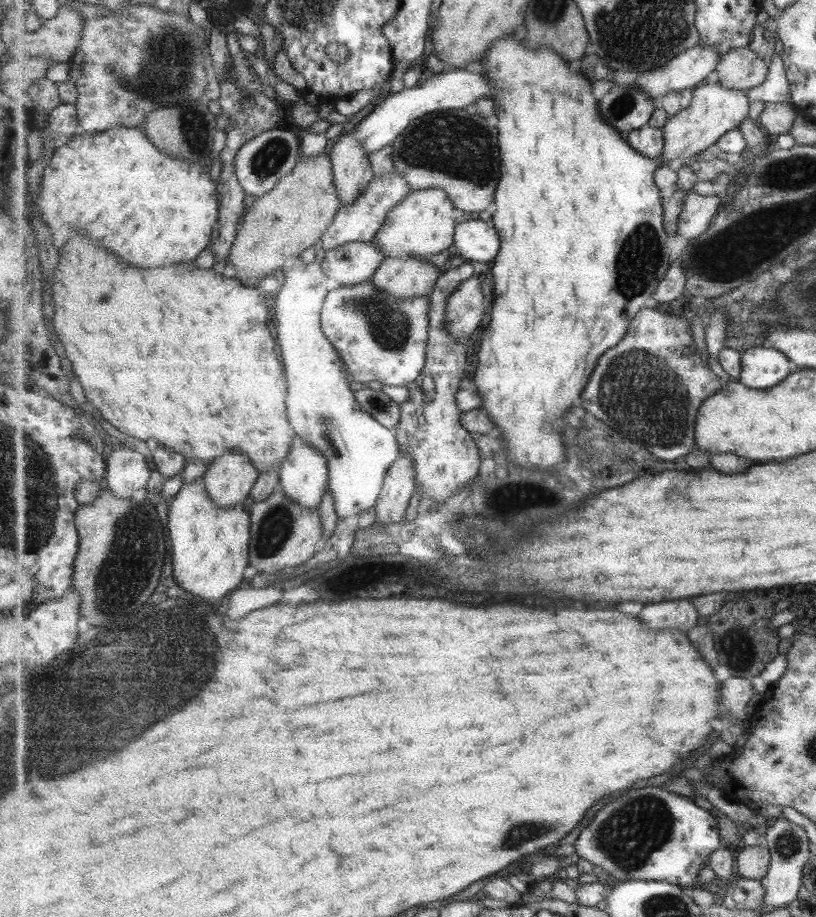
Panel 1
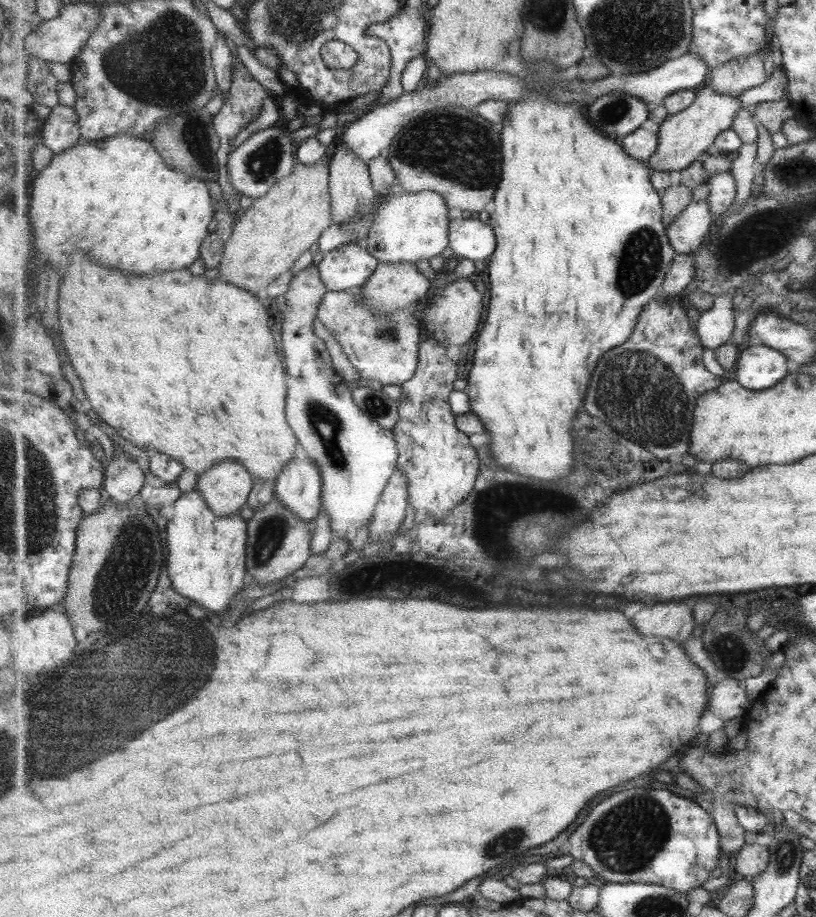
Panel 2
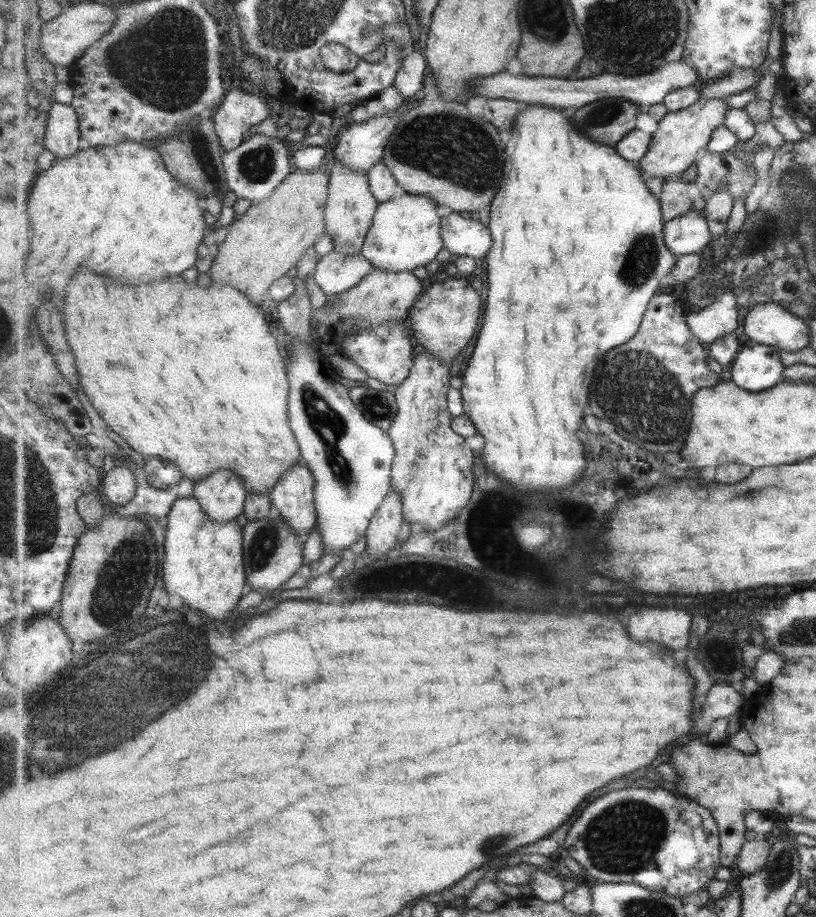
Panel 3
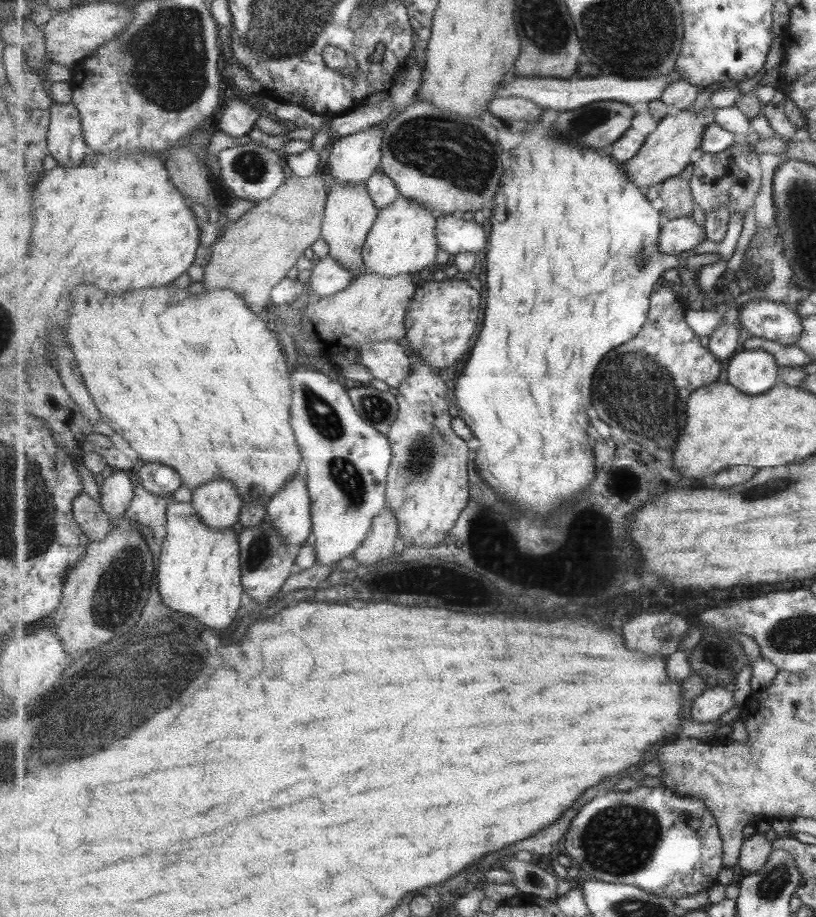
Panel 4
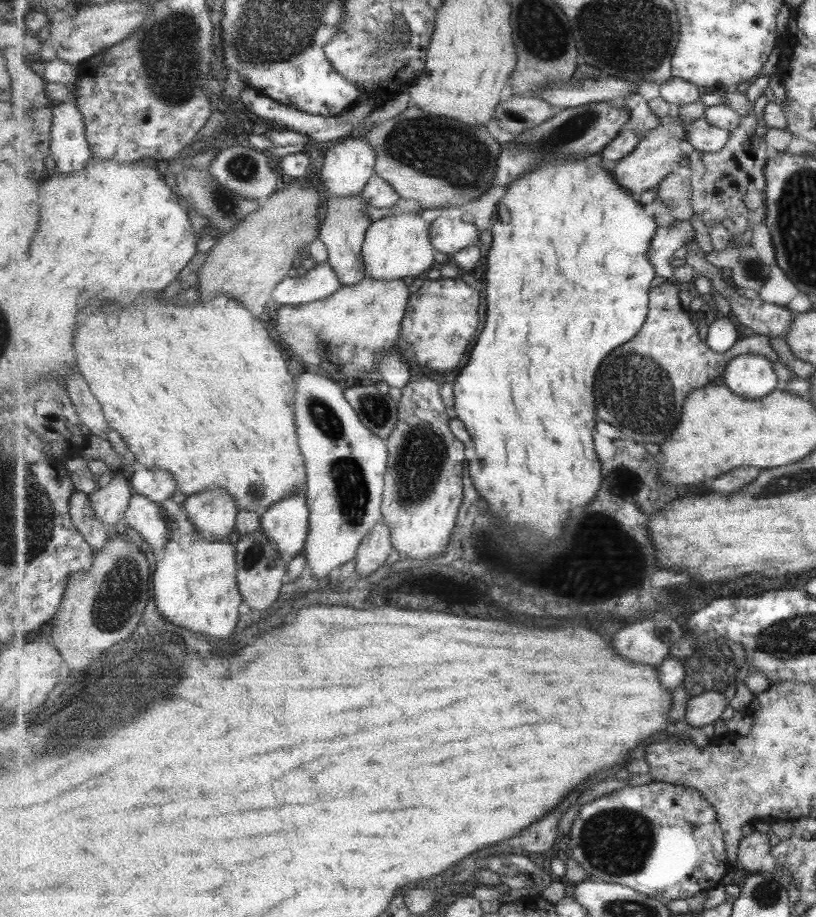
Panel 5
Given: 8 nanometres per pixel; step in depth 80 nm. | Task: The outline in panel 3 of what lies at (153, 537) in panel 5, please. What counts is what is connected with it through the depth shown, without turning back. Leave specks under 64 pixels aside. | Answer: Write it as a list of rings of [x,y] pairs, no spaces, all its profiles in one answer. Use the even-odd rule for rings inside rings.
[[[121,444],[123,452],[129,454],[134,460],[134,471],[137,479],[136,497],[127,506],[115,507],[113,512],[123,517],[141,516],[150,514],[152,518],[161,525],[161,531],[167,532],[169,524],[169,513],[173,508],[173,503],[178,499],[178,493],[175,489],[159,490],[151,486],[148,481],[148,474],[145,469],[146,460],[127,444]]]

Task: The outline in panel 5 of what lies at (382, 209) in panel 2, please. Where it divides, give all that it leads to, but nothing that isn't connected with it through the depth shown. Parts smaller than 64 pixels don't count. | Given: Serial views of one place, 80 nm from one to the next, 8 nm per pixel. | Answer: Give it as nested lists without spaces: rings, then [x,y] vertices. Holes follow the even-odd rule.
[[[401,212],[371,223],[362,248],[366,274],[377,280],[410,281],[423,272],[427,273],[435,264],[435,247],[431,242],[430,226],[431,223],[423,221],[417,212]]]

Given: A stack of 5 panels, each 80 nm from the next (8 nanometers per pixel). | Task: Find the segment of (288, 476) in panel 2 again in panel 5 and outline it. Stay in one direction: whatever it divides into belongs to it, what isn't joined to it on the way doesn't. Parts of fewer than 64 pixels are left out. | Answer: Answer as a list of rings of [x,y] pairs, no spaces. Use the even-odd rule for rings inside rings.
[[[296,492],[289,498],[277,501],[261,515],[263,533],[276,544],[285,559],[298,557],[310,534],[310,510],[307,492]]]

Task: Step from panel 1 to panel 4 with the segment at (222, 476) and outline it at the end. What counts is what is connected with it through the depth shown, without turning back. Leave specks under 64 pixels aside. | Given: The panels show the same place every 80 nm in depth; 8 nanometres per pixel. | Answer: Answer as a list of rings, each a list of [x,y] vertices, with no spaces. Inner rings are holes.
[[[225,478],[193,490],[192,503],[203,523],[215,531],[225,531],[240,523],[240,514],[245,506],[238,487]]]

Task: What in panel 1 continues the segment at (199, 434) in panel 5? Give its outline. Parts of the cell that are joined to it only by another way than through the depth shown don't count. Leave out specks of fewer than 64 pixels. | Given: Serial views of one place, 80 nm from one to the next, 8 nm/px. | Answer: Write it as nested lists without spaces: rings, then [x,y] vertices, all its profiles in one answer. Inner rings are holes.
[[[71,238],[67,250],[61,258],[61,266],[57,268],[57,284],[55,284],[55,320],[51,320],[54,335],[60,337],[60,342],[70,362],[77,381],[84,389],[86,399],[91,401],[95,409],[101,413],[115,429],[143,442],[158,440],[163,446],[177,452],[187,460],[195,456],[211,466],[212,460],[227,454],[241,454],[251,458],[253,466],[261,473],[266,470],[278,470],[280,464],[287,459],[293,440],[298,434],[289,423],[286,401],[288,398],[288,376],[285,376],[286,366],[277,354],[277,342],[267,326],[269,322],[269,308],[265,304],[263,294],[258,287],[245,286],[234,275],[215,273],[203,270],[193,262],[169,264],[157,270],[137,270],[117,260],[107,250],[97,250],[89,238]]]

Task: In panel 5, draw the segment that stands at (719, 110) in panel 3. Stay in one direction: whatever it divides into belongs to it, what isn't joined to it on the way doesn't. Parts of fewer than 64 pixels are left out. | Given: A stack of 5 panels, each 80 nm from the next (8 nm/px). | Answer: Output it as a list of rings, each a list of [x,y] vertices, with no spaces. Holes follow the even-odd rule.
[[[672,117],[671,122],[662,124],[655,130],[649,130],[641,138],[637,148],[620,160],[612,169],[611,174],[619,185],[625,187],[635,200],[641,198],[643,192],[656,190],[660,187],[662,180],[673,170],[676,170],[678,162],[686,156],[681,150],[681,142],[686,140],[686,123],[678,117]]]

